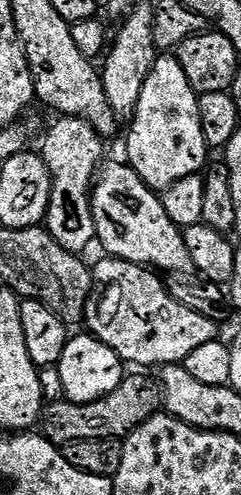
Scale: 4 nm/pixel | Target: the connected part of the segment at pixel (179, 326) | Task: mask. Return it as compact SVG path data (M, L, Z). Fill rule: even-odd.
M106 256L104 260L91 269L93 286L84 324L89 325L92 336L114 349L122 362L137 365L133 367L176 365L184 363L195 347L218 340L218 322L199 315L199 311L187 307L178 298L176 301L152 268L121 261L118 257Z

